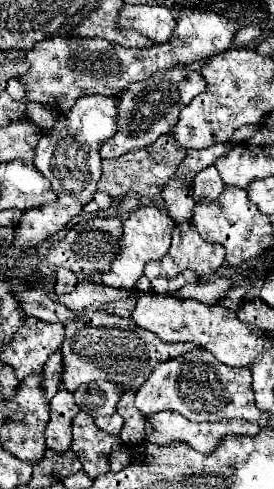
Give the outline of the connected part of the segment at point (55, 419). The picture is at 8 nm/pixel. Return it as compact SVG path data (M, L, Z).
M60 388L60 392L50 400L50 422L46 426L46 446L58 454L64 454L72 444L72 420L78 416L80 408L74 396Z

